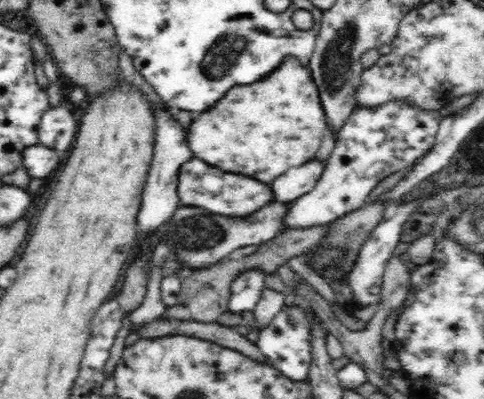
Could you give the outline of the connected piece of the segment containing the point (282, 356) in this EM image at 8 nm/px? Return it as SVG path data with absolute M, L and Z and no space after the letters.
M286 303L268 327L259 329L259 340L256 345L268 358L268 362L291 380L300 381L308 378L308 366L312 357L310 319L301 306Z

